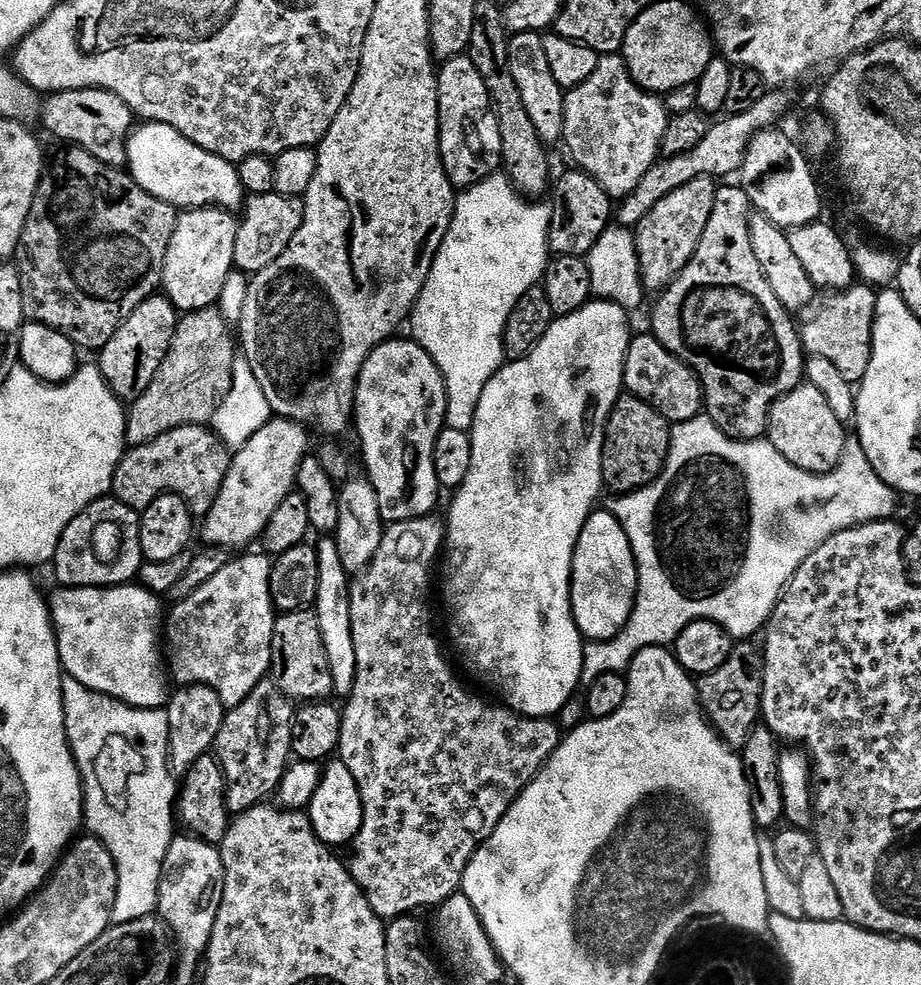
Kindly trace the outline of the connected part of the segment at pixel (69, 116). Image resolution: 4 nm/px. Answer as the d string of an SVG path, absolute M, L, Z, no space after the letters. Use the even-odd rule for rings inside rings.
M79 88L51 93L45 100L48 101L44 108L42 104L38 120L44 123L50 135L64 140L60 142L65 145L94 154L98 162L111 168L123 169L127 165L128 137L134 131L134 117L130 106L126 106L122 98L101 88Z

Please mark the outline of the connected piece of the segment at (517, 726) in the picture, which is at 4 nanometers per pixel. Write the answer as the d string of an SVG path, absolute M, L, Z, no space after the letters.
M439 515L419 516L413 520L403 520L397 524L388 524L383 529L381 545L369 565L351 581L350 595L350 626L354 634L354 658L356 659L356 673L352 692L346 698L348 705L343 705L342 734L338 758L354 774L354 782L358 782L358 794L362 798L362 830L353 838L350 851L352 857L347 857L348 871L354 882L364 892L370 902L374 914L378 914L385 921L391 922L398 916L416 914L419 908L435 909L445 900L457 895L464 882L464 871L470 858L490 838L492 831L498 826L500 819L510 810L510 806L522 794L522 790L544 768L544 763L554 754L560 744L562 731L556 725L557 721L542 716L521 716L513 712L503 703L487 704L480 696L475 696L462 681L456 677L454 669L448 665L444 652L440 649L440 640L432 629L432 612L428 609L428 591L432 588L432 567L437 567L438 557L441 555L446 539L446 524Z

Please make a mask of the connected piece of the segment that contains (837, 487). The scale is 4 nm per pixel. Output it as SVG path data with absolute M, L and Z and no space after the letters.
M701 414L695 420L687 420L672 428L672 445L668 451L668 460L665 462L659 478L653 484L639 488L636 492L613 495L611 499L612 501L606 504L606 510L610 514L614 514L614 518L618 518L622 530L626 530L626 538L630 542L632 553L636 559L636 573L638 573L636 604L632 608L632 617L628 619L626 626L614 639L597 643L595 647L585 647L584 665L580 675L580 683L584 686L594 682L594 678L598 678L602 674L623 673L631 666L632 659L642 650L675 645L680 631L695 620L712 620L718 626L726 629L729 636L733 638L752 638L756 631L759 633L772 619L772 611L776 608L780 597L783 596L784 589L794 578L798 566L802 566L802 562L806 562L810 553L818 550L818 546L822 546L822 542L826 542L842 530L853 528L859 524L868 524L872 520L893 519L897 515L895 512L898 493L889 484L882 482L882 478L878 478L874 466L870 466L870 460L866 458L866 452L862 450L860 437L855 434L849 435L845 439L844 453L838 466L826 474L816 476L813 472L807 472L786 462L786 458L782 458L782 454L778 454L778 450L774 450L774 446L768 443L767 439L731 440L714 421L708 419L707 415Z

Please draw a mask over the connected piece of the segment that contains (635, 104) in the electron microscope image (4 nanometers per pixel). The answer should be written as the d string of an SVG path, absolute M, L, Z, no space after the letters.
M604 54L601 55L598 66L594 70L594 74L590 74L590 78L586 78L586 82L582 82L578 86L567 89L564 93L564 135L562 137L563 147L568 147L568 152L572 155L572 160L579 171L589 175L594 182L598 182L602 190L611 197L613 201L619 202L628 196L634 190L634 186L638 186L638 182L642 182L642 178L646 178L646 170L650 170L661 159L662 138L666 134L666 126L668 125L669 113L665 108L665 103L659 95L646 92L636 84L634 78L628 72L628 68L624 63L624 58L620 54Z

